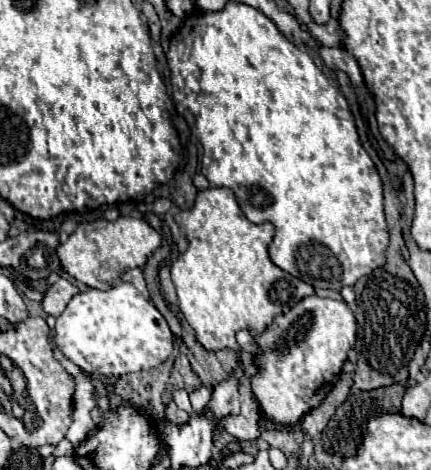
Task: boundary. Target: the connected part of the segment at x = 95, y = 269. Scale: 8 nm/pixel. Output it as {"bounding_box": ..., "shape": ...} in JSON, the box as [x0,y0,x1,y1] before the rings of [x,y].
{"bounding_box":[59,217,161,289],"shape":[[[119,217],[117,221],[99,219],[95,223],[81,223],[77,231],[59,245],[59,259],[63,269],[77,281],[95,287],[111,289],[121,281],[127,269],[143,269],[147,257],[161,247],[161,235],[143,219]]]}

